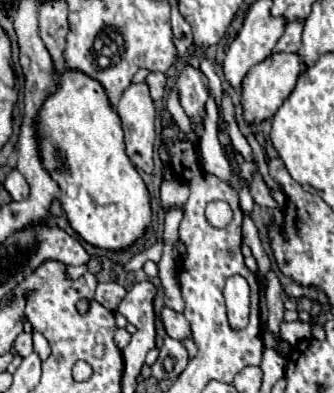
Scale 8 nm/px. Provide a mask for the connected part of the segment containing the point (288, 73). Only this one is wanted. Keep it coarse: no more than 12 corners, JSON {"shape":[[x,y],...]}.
{"shape":[[275,52],[243,80],[245,120],[271,118],[307,70]]}

